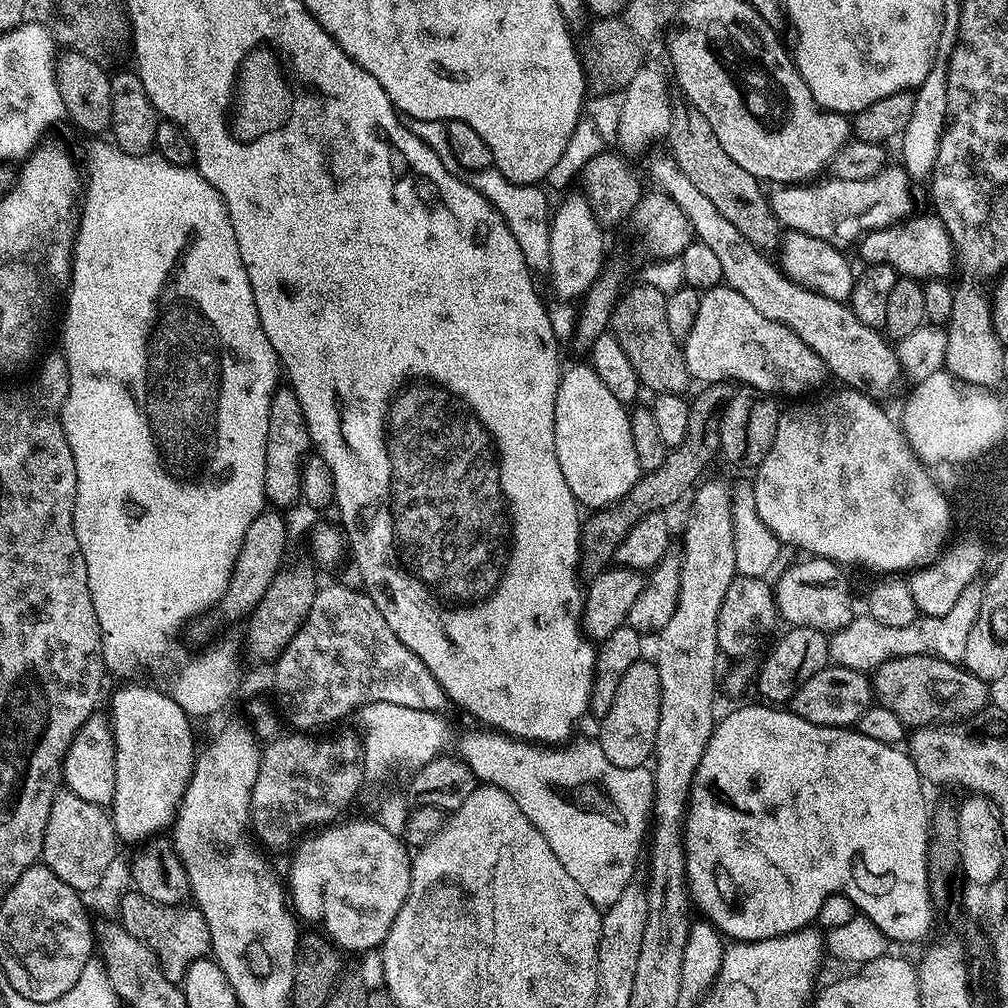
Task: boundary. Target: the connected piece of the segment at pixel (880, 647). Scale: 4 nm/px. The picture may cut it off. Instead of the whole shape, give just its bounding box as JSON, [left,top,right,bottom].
[828,583,983,674]

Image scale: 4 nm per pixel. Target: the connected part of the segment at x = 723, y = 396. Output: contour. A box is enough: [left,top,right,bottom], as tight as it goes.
[580,381,736,577]

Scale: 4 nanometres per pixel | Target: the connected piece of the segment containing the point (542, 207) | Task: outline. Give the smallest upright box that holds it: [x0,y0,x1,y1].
[470,166,552,274]

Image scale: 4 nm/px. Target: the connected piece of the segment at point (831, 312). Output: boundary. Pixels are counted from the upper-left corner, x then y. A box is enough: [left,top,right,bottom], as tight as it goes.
[648,155,902,398]

